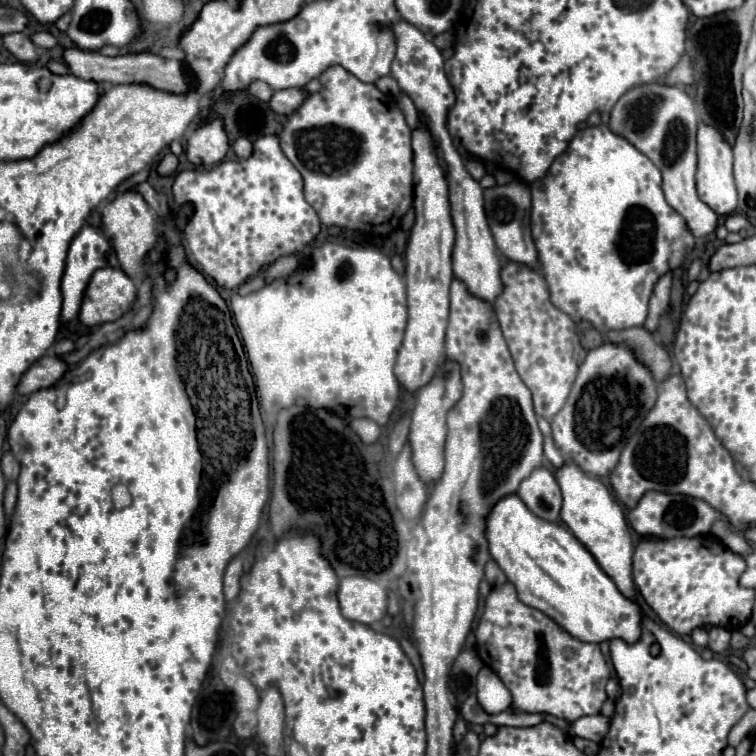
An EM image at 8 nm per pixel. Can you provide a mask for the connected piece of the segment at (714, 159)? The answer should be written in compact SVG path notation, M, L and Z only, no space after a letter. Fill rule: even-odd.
M708 124L698 126L698 172L696 172L696 188L702 202L706 202L716 214L732 214L736 210L736 186L732 176L732 146L716 132L716 128L708 128Z

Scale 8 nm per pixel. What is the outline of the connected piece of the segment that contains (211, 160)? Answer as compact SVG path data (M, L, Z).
M220 118L198 126L188 140L186 156L192 164L218 164L228 150L228 138Z

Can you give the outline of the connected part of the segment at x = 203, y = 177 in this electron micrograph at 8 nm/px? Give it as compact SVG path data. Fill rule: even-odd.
M262 136L254 142L254 152L250 158L240 162L222 162L212 170L186 170L180 172L172 186L174 202L184 208L192 206L192 216L184 222L184 238L186 248L202 268L206 276L210 276L218 288L234 290L250 276L258 274L262 268L272 264L276 258L284 254L296 254L306 248L320 232L320 220L314 208L304 200L302 194L302 176L294 168L294 164L284 156L280 148L278 136Z

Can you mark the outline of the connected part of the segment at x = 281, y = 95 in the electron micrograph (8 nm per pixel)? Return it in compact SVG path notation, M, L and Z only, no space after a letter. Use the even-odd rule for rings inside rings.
M288 88L288 90L278 90L274 92L272 100L270 100L270 108L282 116L290 116L292 112L296 112L296 108L300 108L300 104L304 102L308 94L302 88Z

